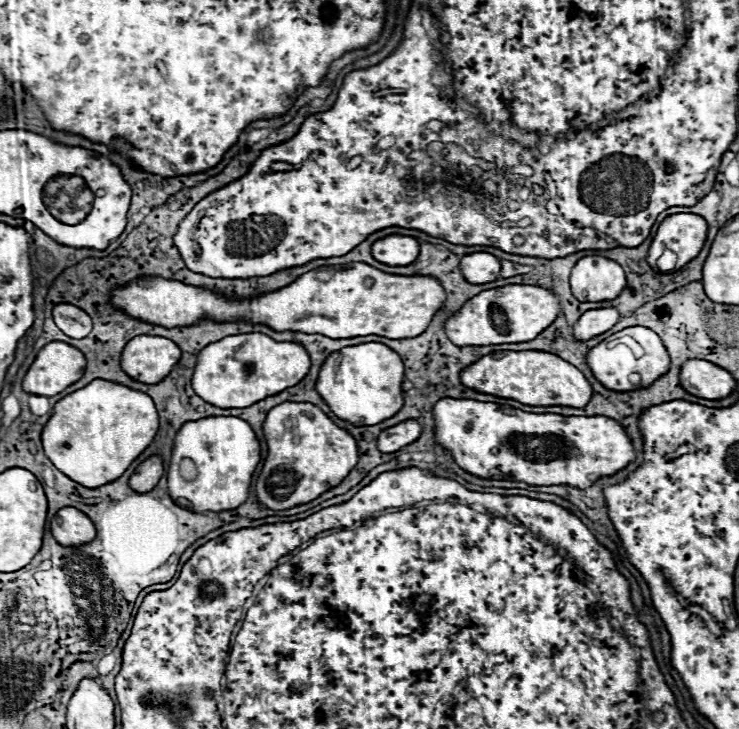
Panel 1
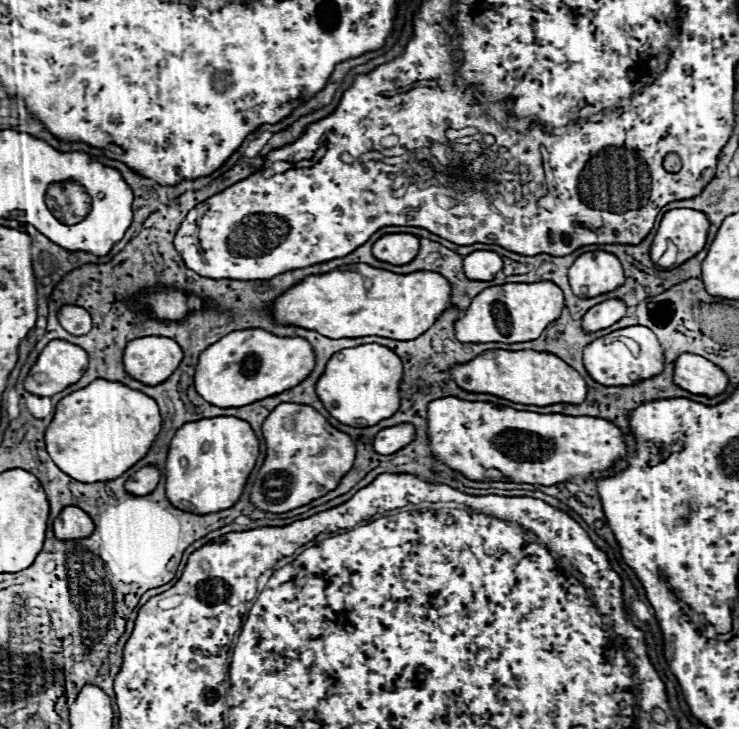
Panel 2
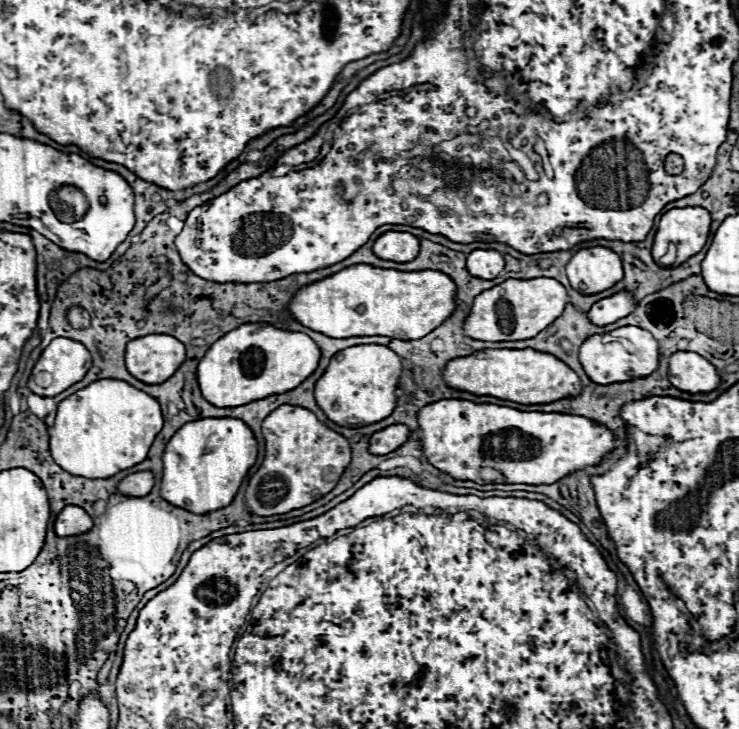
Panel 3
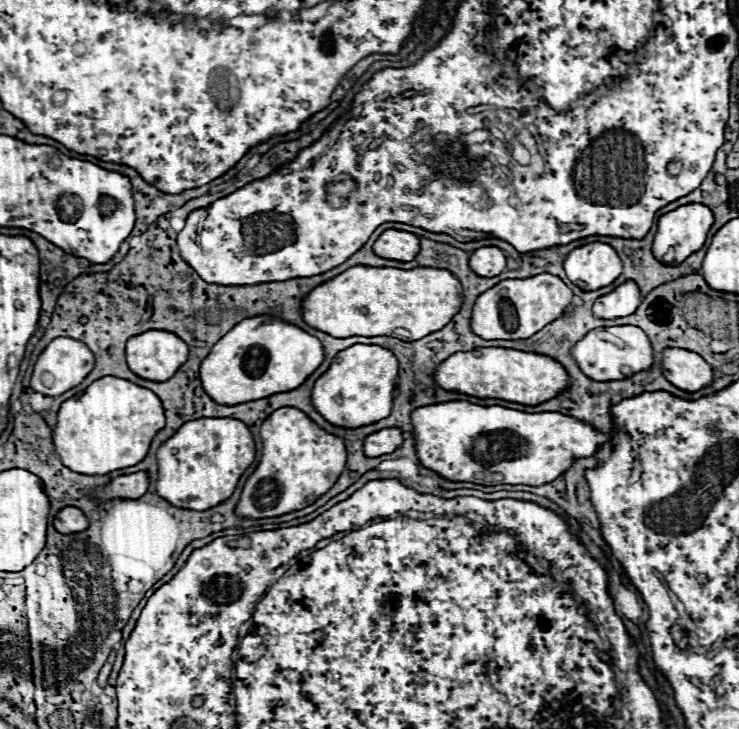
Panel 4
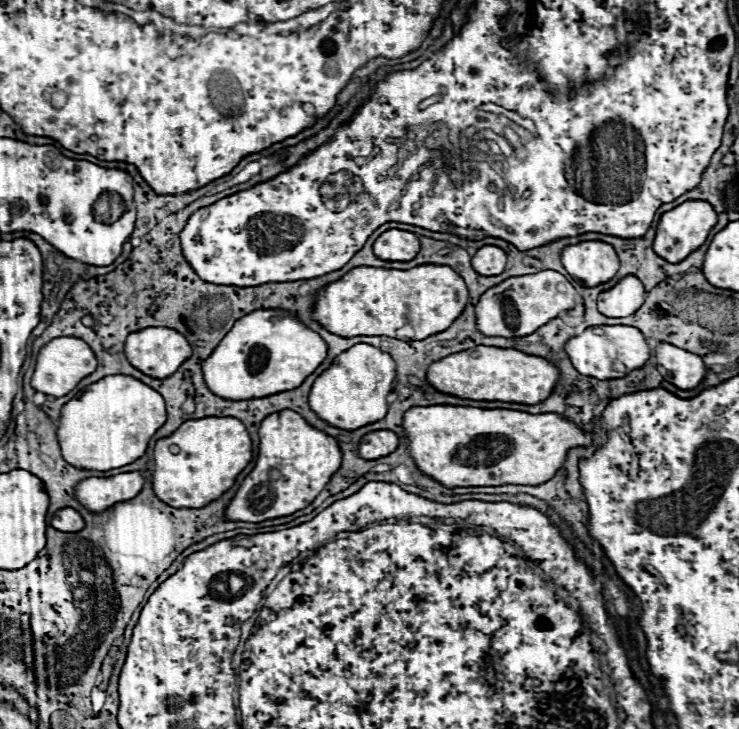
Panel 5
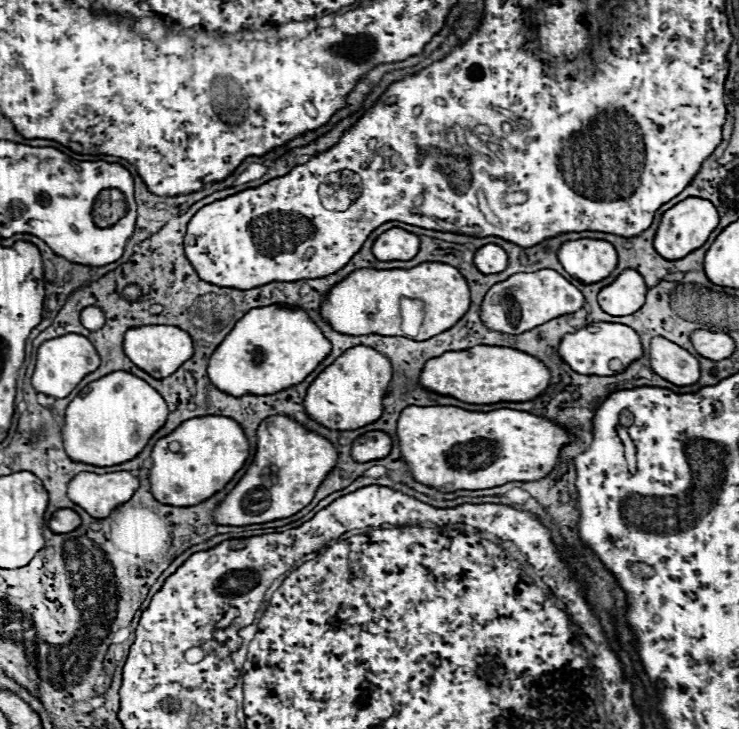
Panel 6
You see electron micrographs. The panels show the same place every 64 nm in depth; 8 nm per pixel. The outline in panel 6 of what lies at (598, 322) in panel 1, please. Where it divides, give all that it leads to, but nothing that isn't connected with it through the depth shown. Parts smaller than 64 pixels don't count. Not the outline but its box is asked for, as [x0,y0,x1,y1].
[598,270,648,316]

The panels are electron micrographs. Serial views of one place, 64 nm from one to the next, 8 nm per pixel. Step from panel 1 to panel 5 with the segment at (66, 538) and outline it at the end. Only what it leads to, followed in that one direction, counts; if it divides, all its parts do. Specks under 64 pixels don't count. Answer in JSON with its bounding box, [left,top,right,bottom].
[52,508,84,532]

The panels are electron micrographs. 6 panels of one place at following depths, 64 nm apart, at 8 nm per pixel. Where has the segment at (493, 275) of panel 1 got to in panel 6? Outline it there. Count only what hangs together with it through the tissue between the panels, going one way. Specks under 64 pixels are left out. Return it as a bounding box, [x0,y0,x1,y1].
[474,244,508,274]

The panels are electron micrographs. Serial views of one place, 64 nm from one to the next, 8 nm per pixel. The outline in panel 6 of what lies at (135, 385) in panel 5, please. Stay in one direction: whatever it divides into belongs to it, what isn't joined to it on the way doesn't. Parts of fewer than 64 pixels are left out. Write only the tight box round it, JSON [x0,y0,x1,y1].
[62,372,166,468]

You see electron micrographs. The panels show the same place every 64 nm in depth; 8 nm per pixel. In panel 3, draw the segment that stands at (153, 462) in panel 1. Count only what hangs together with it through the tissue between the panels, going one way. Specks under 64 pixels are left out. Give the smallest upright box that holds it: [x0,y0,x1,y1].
[118,470,154,496]

